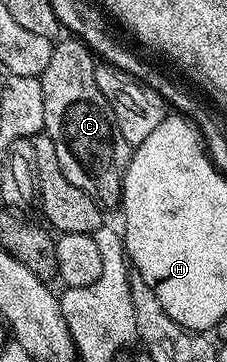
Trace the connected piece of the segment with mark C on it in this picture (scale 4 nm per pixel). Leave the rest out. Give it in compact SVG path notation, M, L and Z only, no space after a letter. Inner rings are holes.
M80 42L54 44L52 58L48 58L48 66L40 77L44 90L44 132L52 138L52 146L56 146L64 178L109 210L121 205L122 183L132 146L120 134L112 106L108 106L108 98L96 86L95 63L95 53Z

